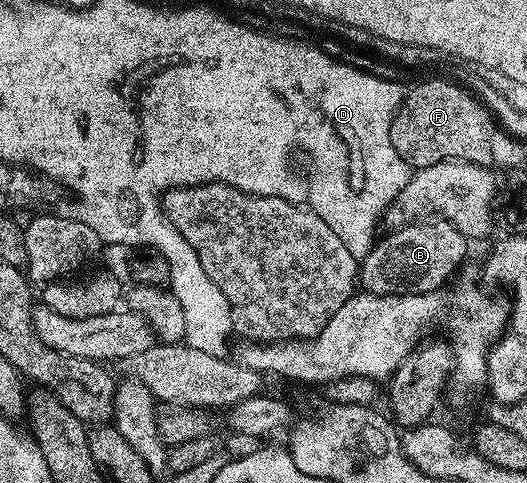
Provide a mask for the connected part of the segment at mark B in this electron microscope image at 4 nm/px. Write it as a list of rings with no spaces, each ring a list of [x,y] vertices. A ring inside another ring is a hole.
[[[440,218],[432,222],[406,222],[402,228],[392,229],[385,235],[389,236],[382,235],[359,264],[360,287],[372,296],[435,292],[446,283],[445,279],[460,266],[465,256],[467,237]]]

